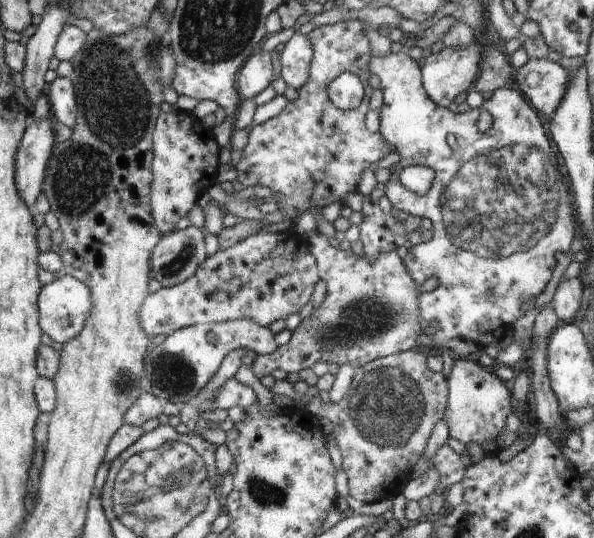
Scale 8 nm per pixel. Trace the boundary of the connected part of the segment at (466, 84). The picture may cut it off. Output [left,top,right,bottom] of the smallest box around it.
[420,40,481,108]

